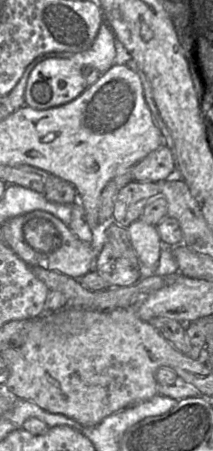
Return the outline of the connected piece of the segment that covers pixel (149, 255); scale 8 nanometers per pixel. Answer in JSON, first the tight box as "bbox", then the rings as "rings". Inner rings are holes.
{"bbox":[127,219,167,277],"rings":[[[138,219],[132,222],[127,227],[127,232],[129,234],[131,245],[139,260],[139,270],[141,272],[141,276],[149,277],[154,275],[154,271],[156,269],[160,257],[162,244],[167,245],[161,241],[156,226],[148,224],[141,219]]]}

